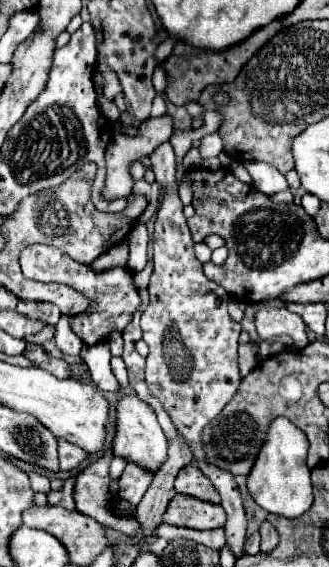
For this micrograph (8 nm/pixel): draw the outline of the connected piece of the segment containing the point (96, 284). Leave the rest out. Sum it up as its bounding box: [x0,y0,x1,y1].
[20,243,140,345]

